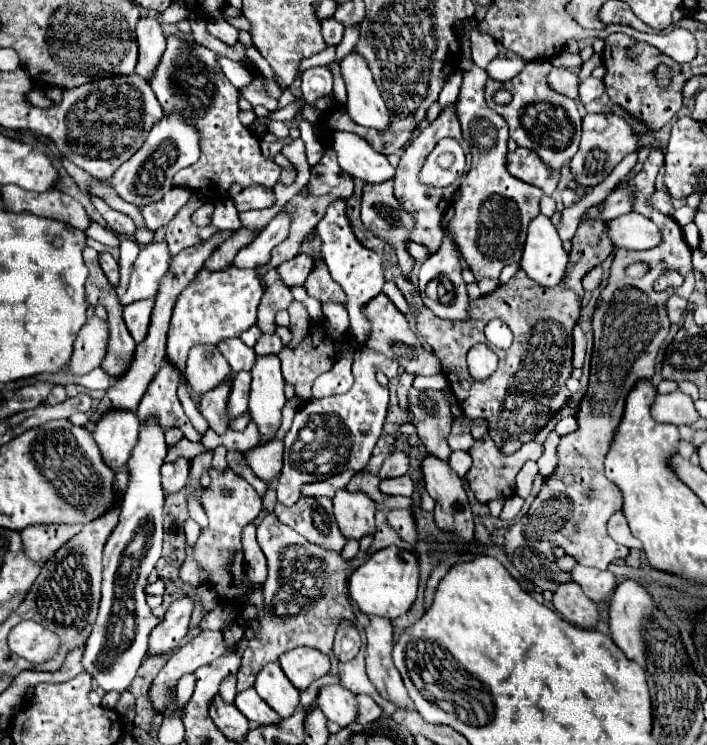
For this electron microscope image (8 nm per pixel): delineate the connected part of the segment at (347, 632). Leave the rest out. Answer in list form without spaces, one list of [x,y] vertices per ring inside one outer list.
[[[343,621],[337,627],[335,645],[333,645],[333,653],[337,661],[351,661],[359,653],[359,647],[361,647],[361,639],[355,625],[351,621]]]

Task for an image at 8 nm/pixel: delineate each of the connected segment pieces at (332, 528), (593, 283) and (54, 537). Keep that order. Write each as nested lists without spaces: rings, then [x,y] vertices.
[[[303,497],[295,507],[283,507],[281,503],[277,503],[273,507],[273,513],[277,513],[281,523],[295,529],[309,543],[339,553],[347,541],[343,539],[331,509],[331,499]]]
[[[595,267],[595,269],[587,275],[587,279],[583,281],[583,287],[585,287],[587,291],[593,291],[593,289],[597,289],[597,287],[601,285],[601,281],[603,281],[603,269],[601,269],[601,267]]]
[[[33,525],[21,531],[23,551],[39,565],[45,565],[59,547],[63,547],[73,535],[81,531],[81,525]]]

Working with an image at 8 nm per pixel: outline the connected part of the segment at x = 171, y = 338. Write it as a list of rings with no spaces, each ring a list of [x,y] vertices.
[[[229,265],[221,271],[201,269],[197,277],[185,287],[175,303],[173,319],[167,335],[167,355],[183,369],[187,351],[199,343],[219,343],[225,337],[239,337],[257,321],[259,307],[259,275],[255,269],[237,269]]]

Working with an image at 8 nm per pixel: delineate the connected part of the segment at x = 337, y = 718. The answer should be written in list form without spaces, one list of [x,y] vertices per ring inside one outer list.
[[[341,685],[323,687],[317,695],[319,709],[325,713],[329,721],[339,723],[341,727],[349,725],[357,717],[357,699],[351,691],[343,689]]]

